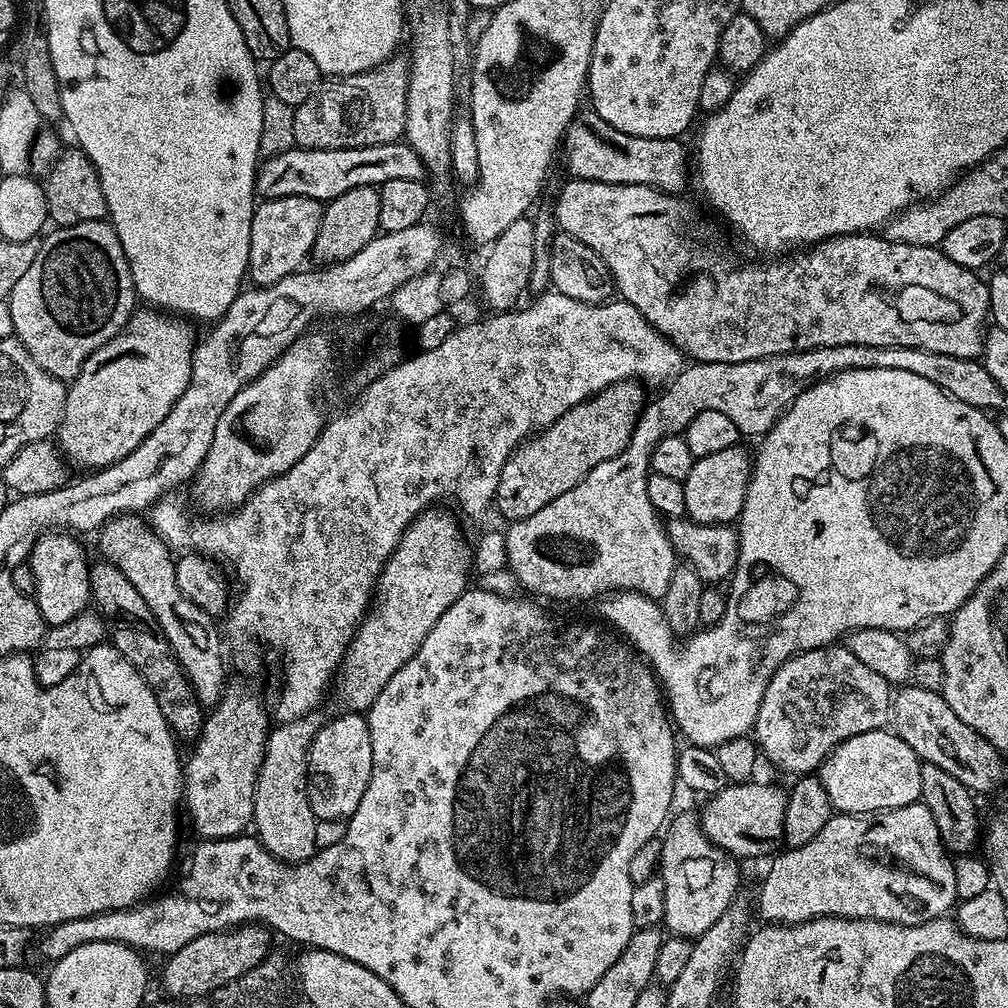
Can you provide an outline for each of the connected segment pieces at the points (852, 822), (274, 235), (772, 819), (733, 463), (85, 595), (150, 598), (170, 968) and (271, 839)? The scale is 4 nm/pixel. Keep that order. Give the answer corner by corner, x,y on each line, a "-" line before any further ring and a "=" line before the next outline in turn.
922,802
885,812
833,814
810,842
782,852
771,857
772,865
760,884
760,912
765,916
765,921
773,924
801,924
820,916
921,924
939,920
951,913
958,900
953,857
940,841
938,826
934,826
934,814
930,814
=
283,196
277,200
261,199
252,210
250,254
247,275
256,286
273,284
291,272
301,271
304,259
309,259
318,238
324,217
324,204
305,196
=
729,783
707,797
708,805
698,819
710,842
717,844
723,852
733,858
740,856
764,856
777,851
776,843
784,840
784,819
787,800
785,789
775,788
772,784
=
743,443
726,446
718,454
706,454
694,462
690,474
682,481
686,494
686,516
696,524
731,525
739,521
740,511
748,493
754,456
743,448
=
48,532
36,540
30,557
36,591
34,599
45,625
70,622
80,612
89,607
92,600
92,583
90,582
90,559
84,548
68,532
=
121,513
101,525
98,544
107,563
118,566
130,582
148,610
161,635
167,638
186,678
202,706
215,706
226,691
221,631
218,632
215,617
194,605
178,590
176,563
173,551
141,515
=
249,922
237,924
234,928
224,928
220,932
202,934
194,938
182,950
171,953
164,964
164,973
160,980
168,991
169,997
181,1002
192,1000
195,996
211,997
222,986
234,984
241,980
247,972
254,970
270,955
268,943
274,939
273,933
263,924
=
313,710
297,720
285,720
269,731
268,741
264,744
262,766
254,786
254,835
271,856
285,860
288,864
301,864
318,851
314,838
317,819
314,810
310,810
306,779
308,750
322,723
318,713

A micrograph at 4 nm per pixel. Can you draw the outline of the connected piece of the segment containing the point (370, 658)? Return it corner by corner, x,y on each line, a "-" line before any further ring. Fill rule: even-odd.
429,506
413,518
380,571
368,614
356,628
338,669
334,692
336,688
341,709
367,713
374,698
382,694
386,682
426,642
426,634
434,630
434,622
469,587
468,567
470,570
474,564
473,549
470,544
468,548
468,540
460,529
461,521
440,507
444,506

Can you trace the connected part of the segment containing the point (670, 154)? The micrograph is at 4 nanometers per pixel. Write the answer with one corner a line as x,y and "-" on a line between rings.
584,111
569,124
562,141
562,156
564,152
569,177
607,184
650,186
669,194
683,193
688,180
690,184
690,152
680,145
679,139
638,138
634,134
622,134
622,130
614,130
610,122
602,122
596,112

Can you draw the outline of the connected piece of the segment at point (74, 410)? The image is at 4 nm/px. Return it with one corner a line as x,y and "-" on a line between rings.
159,310
140,311
133,311
125,328
110,338
110,342
94,350
90,358
86,358
75,380
67,385
64,413
60,416
58,429
58,444
63,455
73,465
81,464
84,470
105,468
126,458
126,454
137,448
151,434
154,426
158,426
158,422
170,414
174,402
182,398
190,382
192,351
198,343
198,332
191,328
193,325
187,319
179,315

